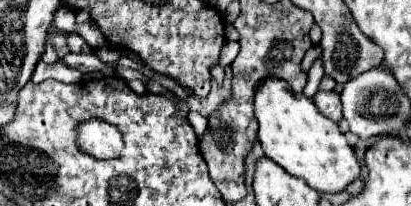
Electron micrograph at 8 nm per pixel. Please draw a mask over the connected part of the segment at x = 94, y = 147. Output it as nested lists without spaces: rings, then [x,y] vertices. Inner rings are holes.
[[[89,118],[85,122],[79,122],[75,132],[77,144],[95,160],[113,160],[121,156],[123,134],[117,126],[101,118]]]

